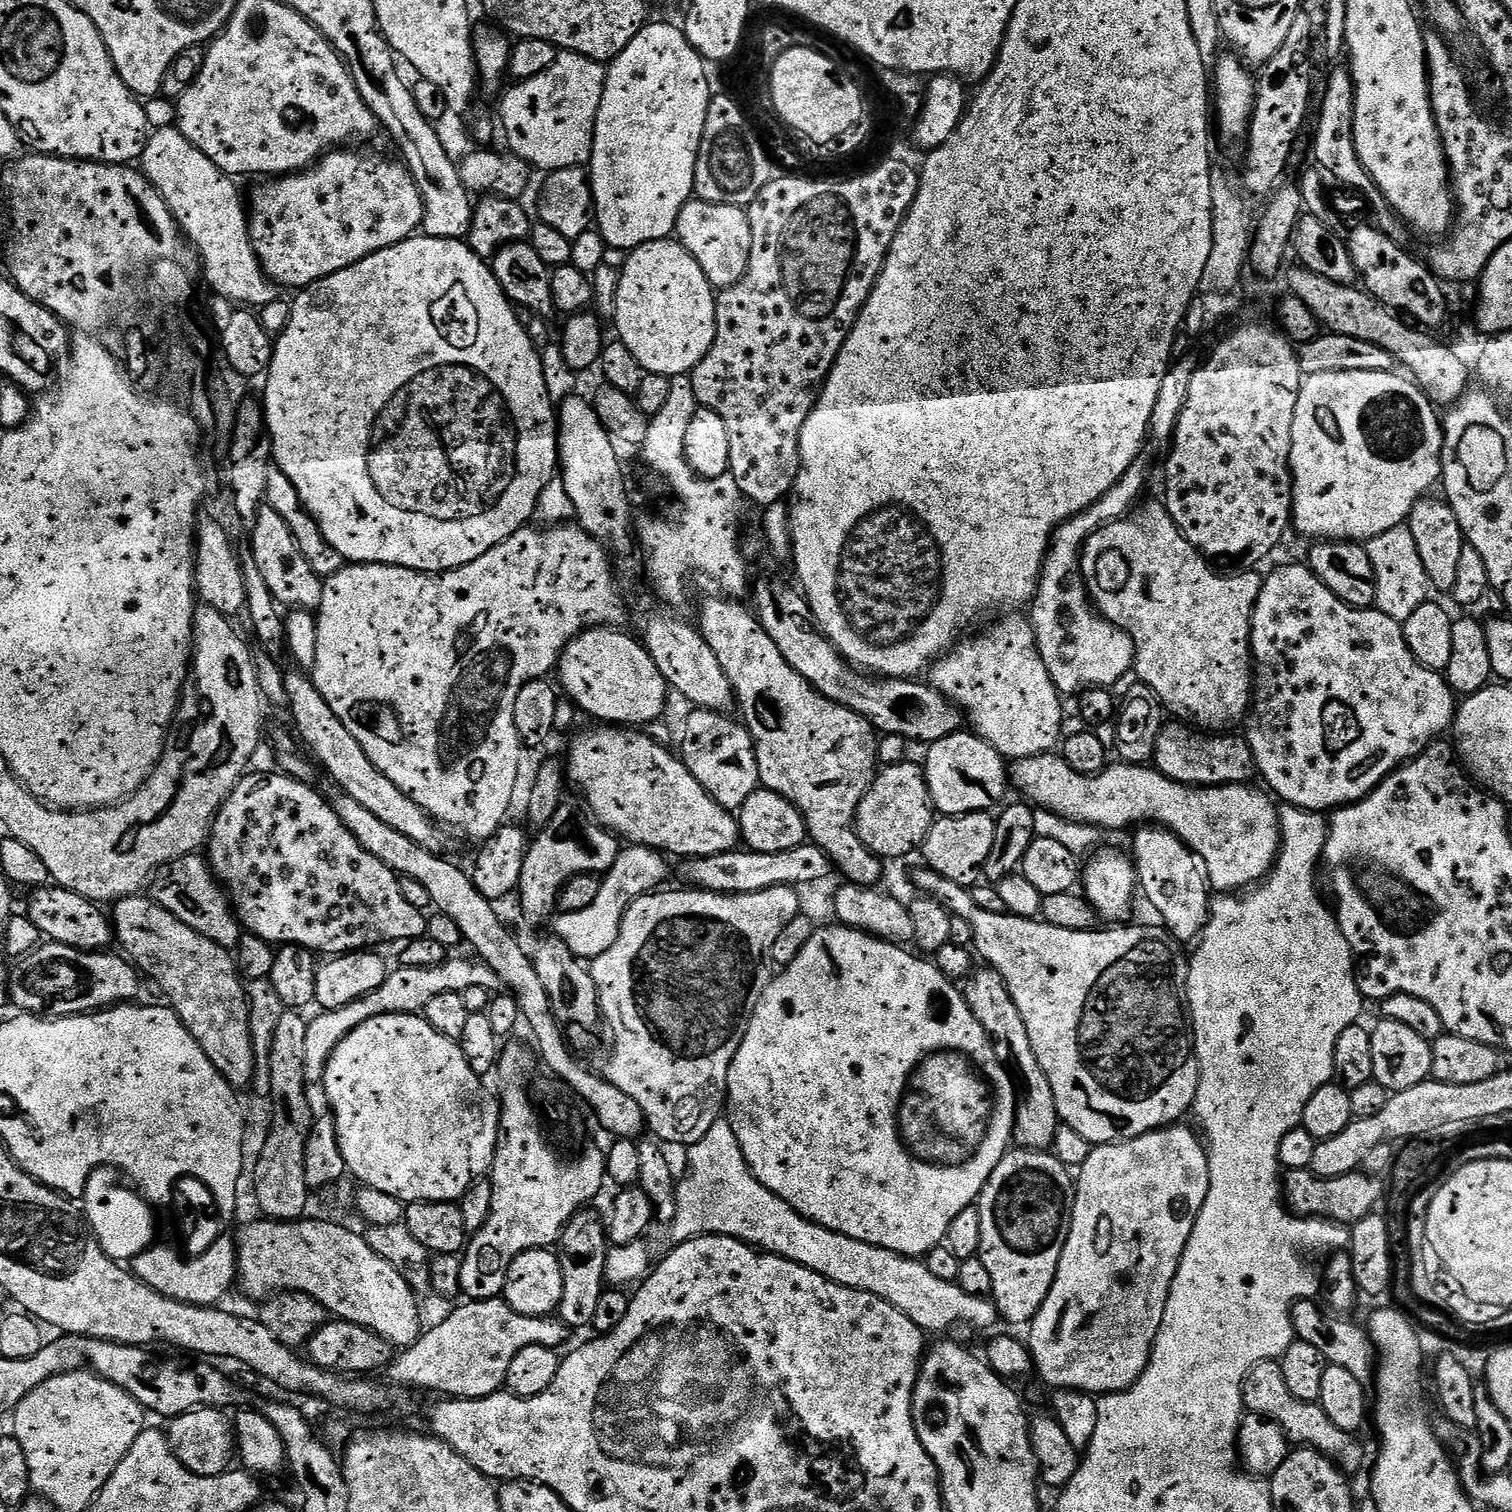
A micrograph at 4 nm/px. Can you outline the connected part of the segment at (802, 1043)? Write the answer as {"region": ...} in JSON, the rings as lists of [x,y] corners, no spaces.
{"region":[[[820,926],[813,931],[812,937],[806,942],[806,946],[802,946],[802,950],[794,958],[794,962],[783,965],[782,970],[777,971],[769,980],[768,985],[764,987],[764,993],[760,995],[760,1001],[758,1006],[754,1010],[754,1014],[750,1018],[748,1023],[748,1029],[746,1034],[742,1038],[742,1042],[738,1046],[738,1050],[734,1054],[732,1059],[732,1065],[728,1071],[728,1090],[726,1093],[726,1119],[728,1125],[734,1130],[734,1138],[738,1140],[738,1146],[742,1150],[742,1154],[746,1158],[748,1168],[754,1174],[754,1178],[758,1178],[758,1182],[762,1182],[762,1186],[766,1186],[766,1190],[770,1190],[774,1194],[778,1194],[778,1198],[782,1198],[788,1203],[793,1210],[798,1214],[802,1214],[806,1219],[813,1220],[818,1226],[822,1226],[826,1230],[834,1230],[838,1234],[846,1234],[846,1238],[854,1238],[858,1242],[866,1242],[870,1246],[878,1246],[879,1248],[885,1248],[891,1252],[896,1252],[900,1256],[910,1256],[913,1258],[923,1258],[928,1255],[928,1252],[932,1248],[941,1247],[945,1243],[946,1235],[948,1233],[948,1226],[950,1222],[954,1220],[962,1212],[962,1210],[968,1208],[973,1201],[977,1199],[978,1192],[974,1187],[967,1188],[966,1185],[960,1184],[960,1172],[956,1168],[939,1168],[936,1164],[931,1164],[928,1160],[919,1160],[918,1157],[912,1156],[910,1149],[904,1145],[904,1140],[900,1137],[900,1112],[896,1107],[900,1104],[900,1099],[904,1096],[904,1083],[908,1080],[908,1075],[915,1070],[920,1064],[920,1059],[923,1056],[928,1056],[931,1052],[960,1052],[956,1056],[956,1060],[962,1067],[968,1068],[972,1064],[972,1060],[978,1067],[984,1068],[984,1072],[988,1076],[1001,1075],[1002,1065],[1000,1059],[996,1056],[996,1048],[992,1044],[991,1038],[986,1034],[986,1030],[982,1030],[982,1026],[978,1022],[978,1018],[974,1018],[974,1014],[970,1014],[970,1006],[966,1006],[964,1001],[963,991],[959,987],[956,988],[949,977],[944,976],[943,973],[936,968],[936,965],[931,959],[921,958],[919,955],[911,956],[907,952],[907,947],[901,946],[896,942],[889,942],[886,939],[879,939],[874,935],[869,934],[866,931],[861,931],[858,928],[851,928],[845,926],[837,926],[838,928],[832,928],[833,926]]]}

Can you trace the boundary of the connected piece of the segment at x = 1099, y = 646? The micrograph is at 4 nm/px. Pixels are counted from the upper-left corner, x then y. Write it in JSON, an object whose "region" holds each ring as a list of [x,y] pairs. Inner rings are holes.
{"region":[[[1136,460],[1097,504],[1060,525],[1048,544],[1036,596],[1030,605],[1030,623],[1036,633],[1036,645],[1042,654],[1042,662],[1046,662],[1046,670],[1054,686],[1065,697],[1075,697],[1089,690],[1111,689],[1111,684],[1118,683],[1127,672],[1133,671],[1136,647],[1123,630],[1115,628],[1096,611],[1090,593],[1084,587],[1084,577],[1080,574],[1080,552],[1090,534],[1116,520],[1125,519],[1133,511],[1137,503],[1135,500],[1143,494],[1148,484],[1146,460]]]}

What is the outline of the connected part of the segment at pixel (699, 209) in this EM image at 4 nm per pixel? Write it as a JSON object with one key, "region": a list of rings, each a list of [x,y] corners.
{"region":[[[693,198],[685,204],[676,219],[675,239],[696,259],[700,269],[706,274],[713,289],[723,290],[734,286],[746,274],[750,246],[747,242],[732,244],[724,223],[728,216],[725,205],[707,204],[704,200]]]}

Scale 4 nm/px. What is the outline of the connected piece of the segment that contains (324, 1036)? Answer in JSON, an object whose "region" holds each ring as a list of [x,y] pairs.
{"region":[[[448,960],[445,964],[437,962],[432,967],[405,966],[406,968],[400,968],[397,972],[389,971],[382,984],[372,993],[342,1006],[341,1009],[321,1011],[320,1016],[313,1015],[306,1030],[306,1074],[309,1081],[323,1081],[328,1060],[334,1054],[338,1042],[342,1042],[342,1038],[346,1038],[358,1026],[373,1020],[375,1016],[399,1012],[420,1014],[430,1002],[430,998],[443,992],[464,994],[467,993],[467,988],[497,987],[498,977],[495,968],[491,968],[487,962],[472,960]]]}

